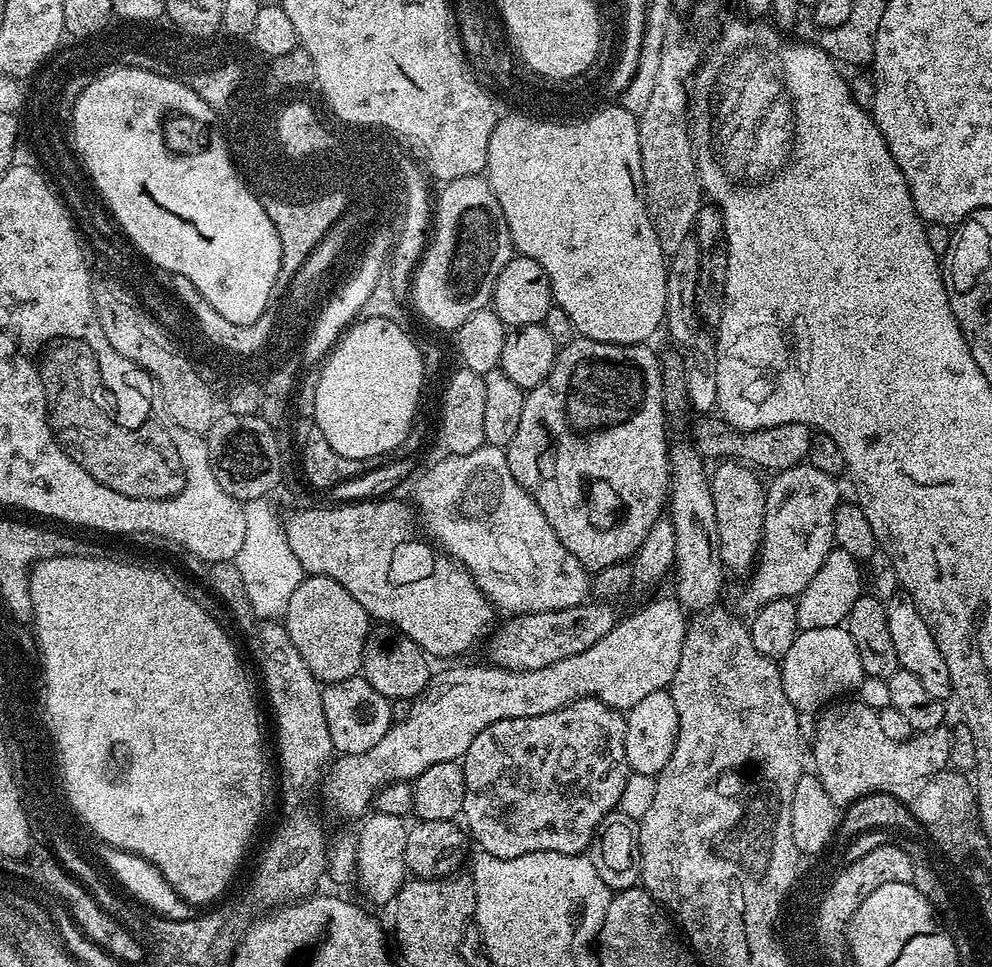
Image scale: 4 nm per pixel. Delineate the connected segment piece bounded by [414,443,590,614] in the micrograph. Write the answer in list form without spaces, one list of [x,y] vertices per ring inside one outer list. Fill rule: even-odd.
[[[484,444],[478,450],[470,450],[470,454],[451,454],[445,455],[445,460],[440,460],[420,481],[416,484],[416,504],[414,503],[414,512],[418,517],[419,527],[423,535],[427,537],[433,545],[439,546],[447,555],[451,556],[455,563],[462,565],[472,576],[473,582],[482,590],[482,594],[487,598],[489,604],[497,609],[503,610],[508,614],[519,614],[521,612],[553,612],[554,610],[566,610],[579,604],[585,603],[590,596],[590,572],[589,569],[582,567],[576,558],[562,546],[558,534],[546,522],[546,514],[534,502],[534,498],[523,486],[514,478],[510,470],[507,451],[503,448],[495,448],[489,444]]]

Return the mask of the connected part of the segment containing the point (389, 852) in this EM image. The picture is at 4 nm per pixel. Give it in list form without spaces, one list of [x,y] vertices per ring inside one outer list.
[[[373,811],[364,822],[365,824],[361,826],[360,832],[355,833],[356,874],[354,884],[360,887],[361,894],[370,903],[386,906],[394,898],[398,889],[404,885],[406,879],[404,866],[404,851],[408,837],[406,820],[402,816]]]

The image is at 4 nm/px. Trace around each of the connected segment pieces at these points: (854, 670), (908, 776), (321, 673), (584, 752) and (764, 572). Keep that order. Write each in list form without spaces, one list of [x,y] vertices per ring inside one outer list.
[[[844,626],[798,632],[780,665],[786,698],[797,713],[817,713],[824,705],[847,695],[846,692],[855,691],[864,677],[858,648]]]
[[[859,698],[833,703],[819,713],[816,734],[810,741],[810,764],[816,767],[814,775],[837,806],[850,805],[866,794],[895,793],[898,786],[910,786],[910,782],[918,782],[918,778],[930,778],[930,774],[938,774],[949,767],[952,734],[947,727],[894,742],[882,734],[876,713]]]
[[[305,575],[298,590],[294,590],[290,597],[290,606],[286,606],[282,623],[290,634],[290,642],[294,642],[298,654],[302,654],[302,662],[310,666],[310,674],[314,674],[321,685],[342,682],[360,672],[370,617],[350,595],[350,590],[338,586],[334,578]]]
[[[588,696],[584,700],[575,700],[558,710],[550,710],[550,714],[538,714],[530,718],[506,718],[502,722],[494,722],[494,726],[486,726],[462,757],[465,778],[465,798],[462,801],[462,824],[467,835],[476,839],[476,848],[490,854],[494,858],[518,858],[531,852],[557,852],[558,854],[584,854],[589,851],[589,844],[595,834],[596,827],[604,818],[617,811],[622,790],[626,786],[630,769],[626,758],[625,717],[619,711],[606,706],[601,700]]]
[[[805,462],[794,466],[792,469],[777,472],[771,479],[773,479],[772,484],[770,480],[764,493],[764,533],[762,534],[762,542],[760,543],[760,554],[756,558],[750,575],[747,577],[747,580],[749,579],[748,585],[745,586],[744,593],[740,596],[741,602],[749,610],[761,608],[763,604],[769,604],[775,600],[790,600],[799,596],[802,590],[806,590],[806,586],[810,586],[810,578],[814,578],[814,574],[818,574],[818,566],[822,566],[822,562],[826,562],[826,558],[831,554],[836,539],[836,535],[834,534],[834,518],[836,517],[836,508],[842,502],[840,488],[836,485],[839,484],[837,477],[830,474],[822,474],[822,470],[818,470],[814,465]]]

